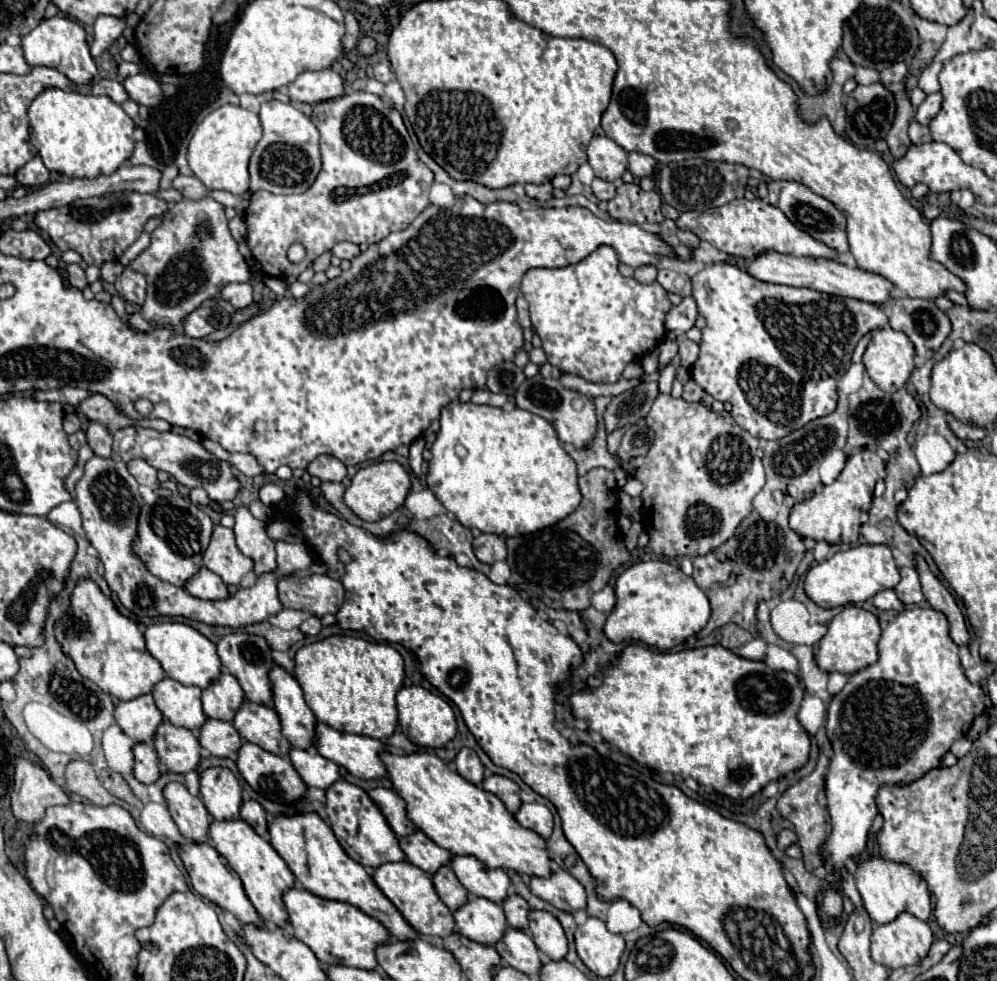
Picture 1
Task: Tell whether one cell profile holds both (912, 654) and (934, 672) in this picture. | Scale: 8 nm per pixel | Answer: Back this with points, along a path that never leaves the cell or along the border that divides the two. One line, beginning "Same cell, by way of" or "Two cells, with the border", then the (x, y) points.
Same cell, by way of (920, 652)

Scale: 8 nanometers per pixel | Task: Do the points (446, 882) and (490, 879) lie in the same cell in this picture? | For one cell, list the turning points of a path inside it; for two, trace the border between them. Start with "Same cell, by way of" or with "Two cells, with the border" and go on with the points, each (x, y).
Two cells, with the border (450, 865), (450, 867), (453, 869), (453, 872), (455, 872), (455, 876), (459, 879), (459, 882), (461, 882), (461, 884), (470, 892), (470, 894)

